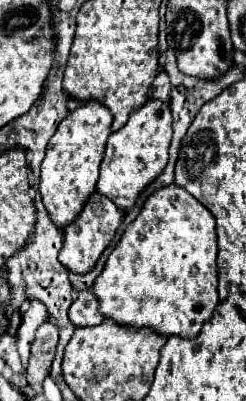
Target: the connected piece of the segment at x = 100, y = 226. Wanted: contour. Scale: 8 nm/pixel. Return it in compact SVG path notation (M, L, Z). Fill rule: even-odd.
M97 191L85 201L81 213L73 219L73 223L69 223L63 233L65 233L65 241L63 241L63 249L59 251L59 261L73 273L87 273L95 267L99 255L103 253L103 249L113 241L115 231L121 223L121 211L119 207L105 195L99 195Z

